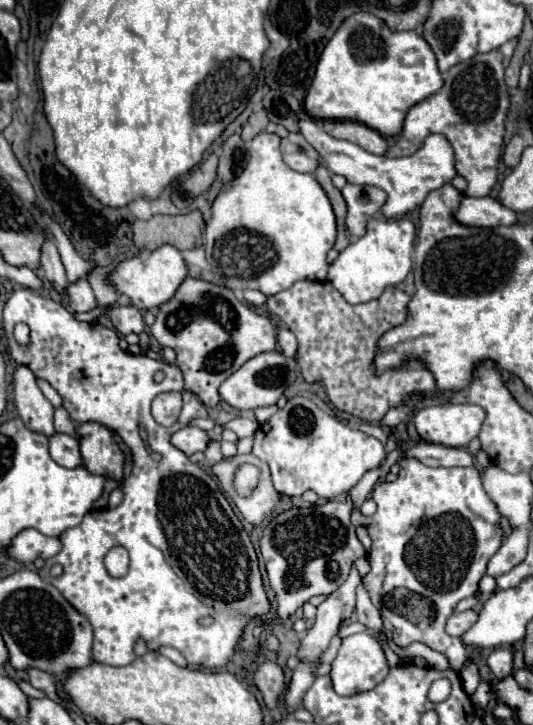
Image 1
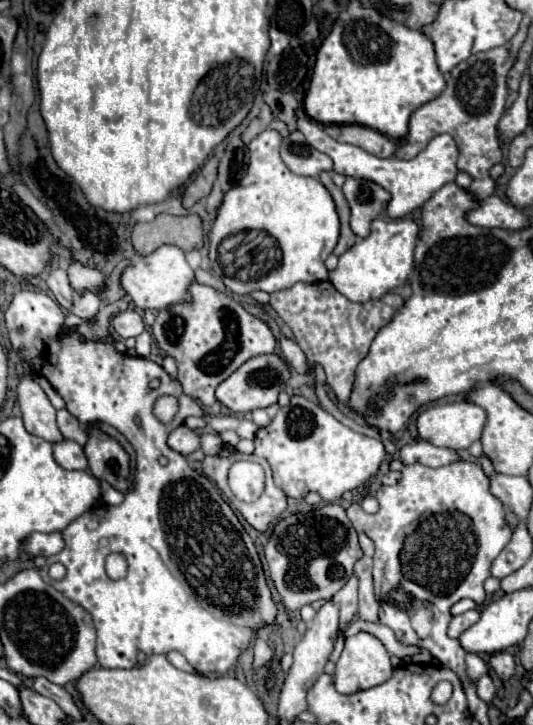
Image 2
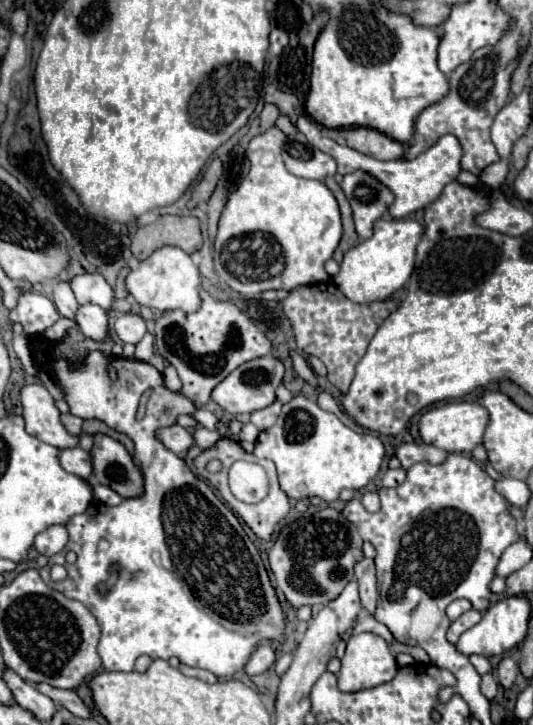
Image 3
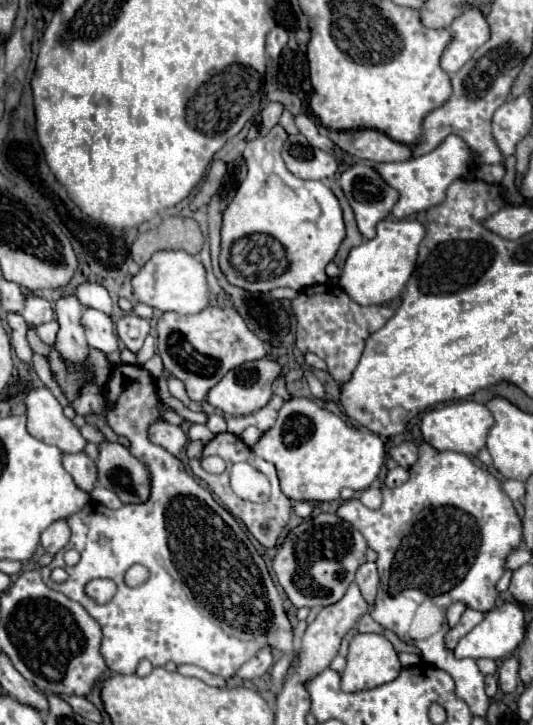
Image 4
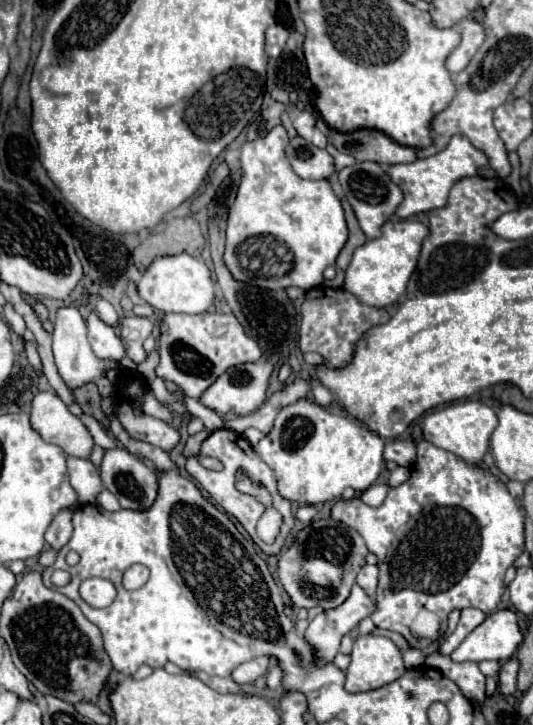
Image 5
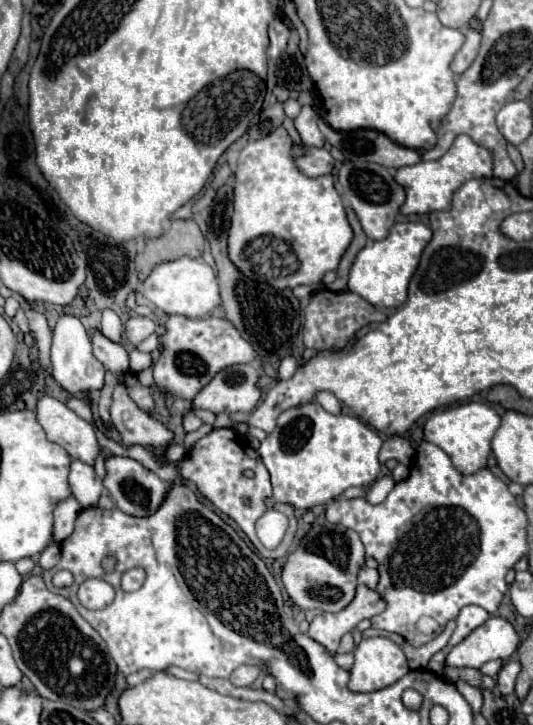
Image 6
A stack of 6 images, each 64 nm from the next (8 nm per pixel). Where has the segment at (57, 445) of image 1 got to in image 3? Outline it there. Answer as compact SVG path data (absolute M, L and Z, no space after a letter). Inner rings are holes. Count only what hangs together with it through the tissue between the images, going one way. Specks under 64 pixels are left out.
M80 446L60 450L58 460L66 472L74 472L76 476L82 476L82 478L90 478L90 474L92 474L90 454L86 450L82 450Z

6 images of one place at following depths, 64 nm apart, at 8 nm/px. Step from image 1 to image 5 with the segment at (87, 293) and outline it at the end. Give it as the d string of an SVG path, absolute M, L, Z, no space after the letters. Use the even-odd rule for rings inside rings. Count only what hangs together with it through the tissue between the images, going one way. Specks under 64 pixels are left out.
M92 312L86 318L86 326L88 326L88 340L90 340L94 354L102 360L112 358L112 360L120 362L120 358L126 354L126 350L124 350L122 340L118 338L116 330L110 324L106 324L96 312Z

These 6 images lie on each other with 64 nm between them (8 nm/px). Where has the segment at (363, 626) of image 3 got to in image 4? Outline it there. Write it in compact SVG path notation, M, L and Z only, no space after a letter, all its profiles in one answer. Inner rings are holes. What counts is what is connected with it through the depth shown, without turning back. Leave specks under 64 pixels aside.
M364 614L358 620L358 632L378 632L378 634L384 634L384 628L380 624L376 624L370 614Z

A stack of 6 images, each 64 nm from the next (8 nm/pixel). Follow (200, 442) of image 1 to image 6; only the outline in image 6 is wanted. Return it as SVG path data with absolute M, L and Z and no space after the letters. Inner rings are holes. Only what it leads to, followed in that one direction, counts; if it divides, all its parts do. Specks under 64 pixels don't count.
M122 382L114 390L110 416L112 416L114 428L122 436L124 446L150 444L156 448L166 448L174 442L174 434L160 420L156 420L154 416L148 416L134 404L134 400L128 396L128 390Z

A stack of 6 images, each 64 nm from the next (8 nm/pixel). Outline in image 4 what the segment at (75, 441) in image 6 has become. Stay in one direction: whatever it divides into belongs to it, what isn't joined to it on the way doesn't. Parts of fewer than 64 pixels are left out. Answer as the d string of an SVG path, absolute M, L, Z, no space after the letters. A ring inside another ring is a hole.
M30 388L24 398L26 416L28 416L28 432L52 446L58 446L62 452L82 452L86 440L80 430L72 424L70 418L64 416L60 402L52 396L52 392L42 388Z

